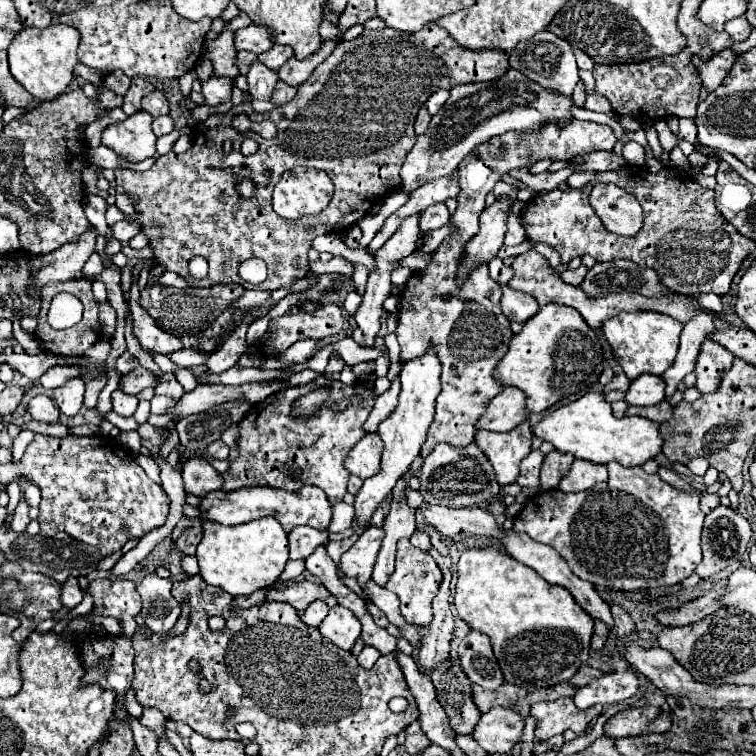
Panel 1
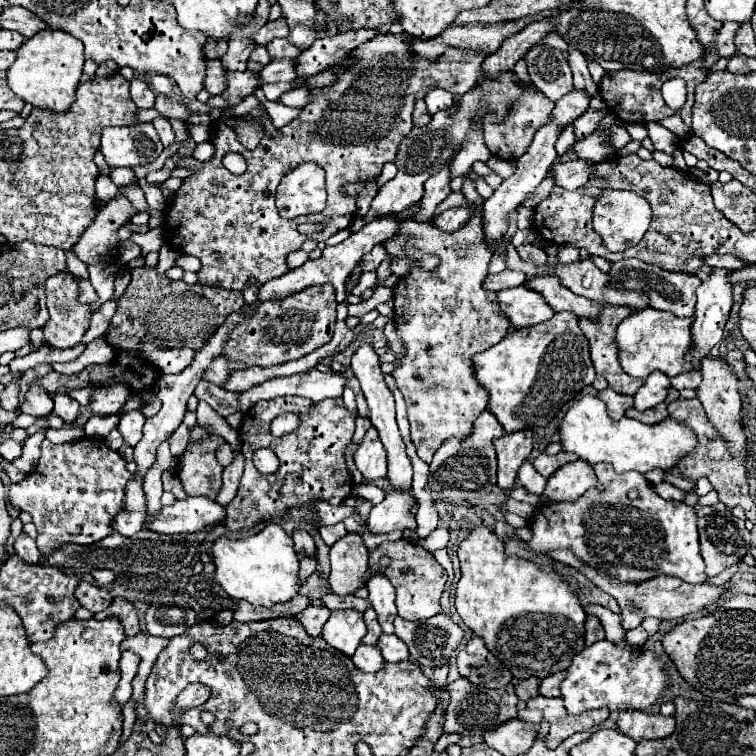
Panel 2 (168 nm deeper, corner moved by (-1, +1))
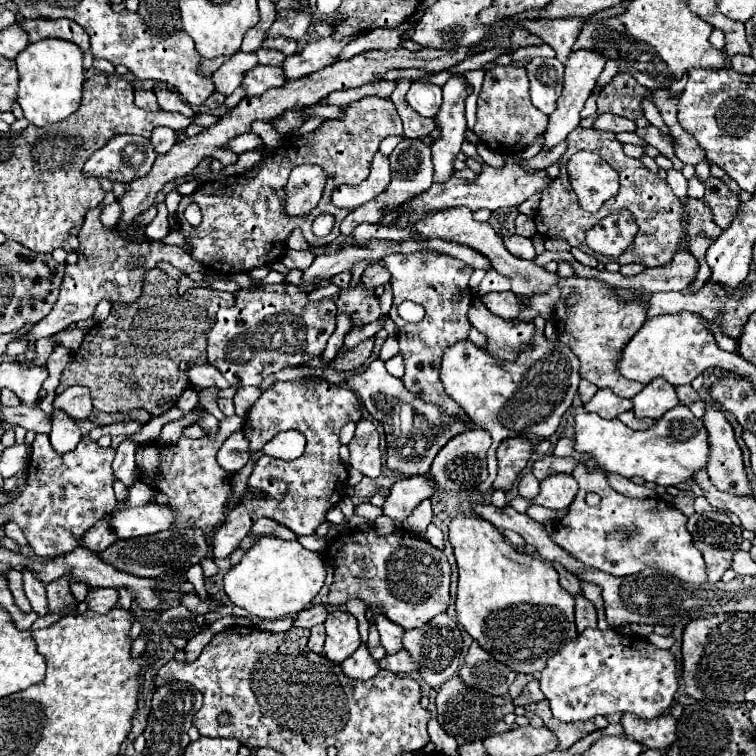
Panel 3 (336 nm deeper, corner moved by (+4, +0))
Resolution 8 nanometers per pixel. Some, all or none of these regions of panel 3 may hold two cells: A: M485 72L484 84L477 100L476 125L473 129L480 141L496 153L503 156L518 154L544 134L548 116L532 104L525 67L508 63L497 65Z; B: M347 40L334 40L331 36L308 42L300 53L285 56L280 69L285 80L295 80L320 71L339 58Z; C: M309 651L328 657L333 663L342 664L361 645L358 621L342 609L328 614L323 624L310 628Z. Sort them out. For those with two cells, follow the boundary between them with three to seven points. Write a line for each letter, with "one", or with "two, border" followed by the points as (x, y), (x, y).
A: one
B: one
C: two, border (324, 624), (324, 639), (323, 653)

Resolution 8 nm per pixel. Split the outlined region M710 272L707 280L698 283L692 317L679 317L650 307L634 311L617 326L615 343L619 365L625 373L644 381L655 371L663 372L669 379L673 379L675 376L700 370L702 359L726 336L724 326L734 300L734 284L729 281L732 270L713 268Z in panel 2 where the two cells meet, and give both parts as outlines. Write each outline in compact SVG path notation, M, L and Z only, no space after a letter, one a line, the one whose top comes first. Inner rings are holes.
M713 268L707 280L700 281L696 290L696 307L694 310L694 322L692 324L693 348L689 358L704 359L707 357L713 346L718 345L725 338L724 326L729 319L729 312L733 306L733 285L729 281L731 269Z
M652 307L634 311L617 326L615 343L621 369L629 376L643 381L655 371L663 372L669 379L673 379L700 370L702 359L689 358L693 348L693 322L694 317L679 317Z

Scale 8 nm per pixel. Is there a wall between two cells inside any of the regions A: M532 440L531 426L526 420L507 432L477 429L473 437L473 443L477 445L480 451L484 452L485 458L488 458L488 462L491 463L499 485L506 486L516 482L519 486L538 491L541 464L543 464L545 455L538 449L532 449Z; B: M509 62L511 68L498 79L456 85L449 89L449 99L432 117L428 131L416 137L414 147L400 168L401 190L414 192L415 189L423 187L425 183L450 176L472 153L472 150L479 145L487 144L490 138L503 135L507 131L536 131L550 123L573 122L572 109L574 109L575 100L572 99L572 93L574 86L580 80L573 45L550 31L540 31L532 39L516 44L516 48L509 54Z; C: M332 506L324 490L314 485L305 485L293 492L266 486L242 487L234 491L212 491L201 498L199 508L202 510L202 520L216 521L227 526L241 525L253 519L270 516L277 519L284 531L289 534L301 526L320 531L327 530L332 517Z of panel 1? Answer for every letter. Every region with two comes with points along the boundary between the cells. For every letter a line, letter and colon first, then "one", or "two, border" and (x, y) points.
A: two, border (533, 450), (519, 463), (519, 470), (515, 481)
B: two, border (510, 68), (519, 70), (543, 86), (571, 96)
C: one

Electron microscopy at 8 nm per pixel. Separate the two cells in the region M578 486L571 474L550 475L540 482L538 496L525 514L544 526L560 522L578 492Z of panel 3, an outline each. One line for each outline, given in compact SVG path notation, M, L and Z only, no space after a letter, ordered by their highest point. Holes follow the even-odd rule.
M571 474L550 475L540 482L539 493L533 504L555 510L567 510L572 503L578 483Z
M530 505L525 512L528 517L537 522L543 523L544 526L550 523L556 524L560 519L564 518L565 510L555 510L542 507L541 505Z

